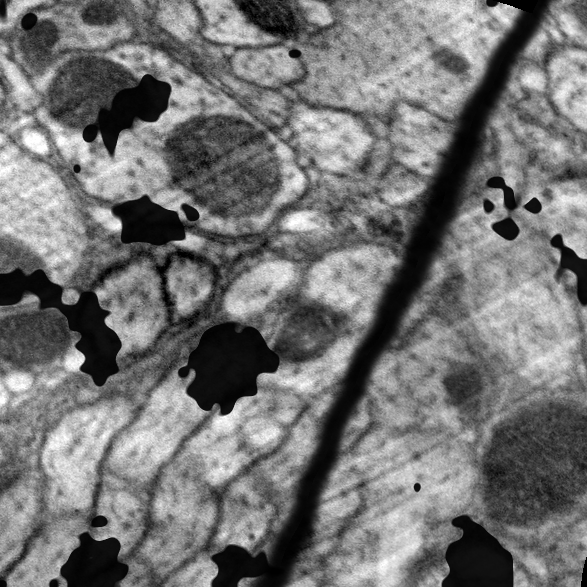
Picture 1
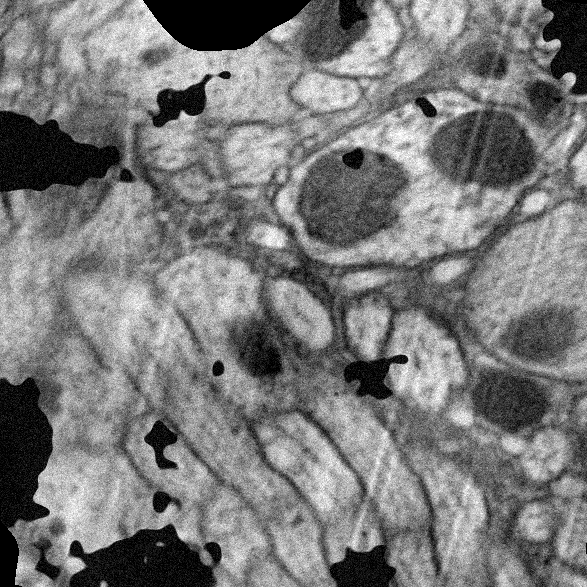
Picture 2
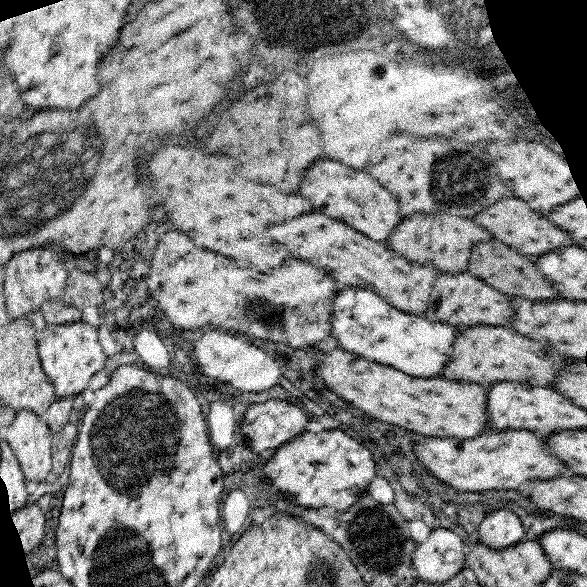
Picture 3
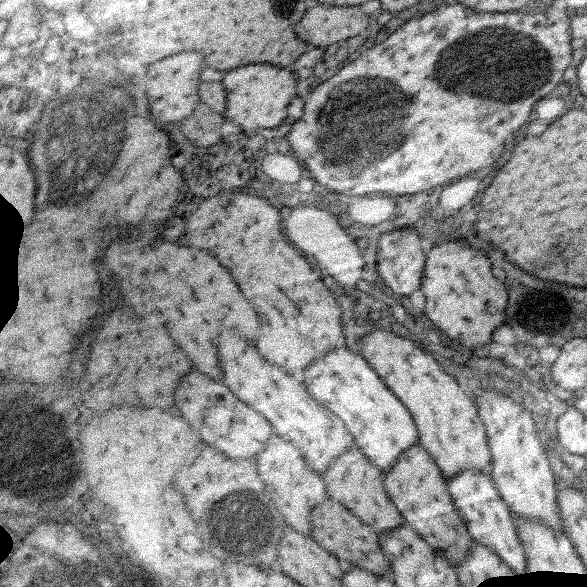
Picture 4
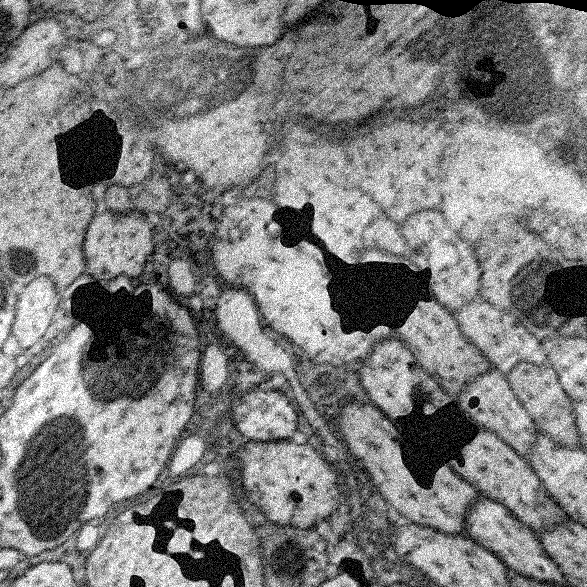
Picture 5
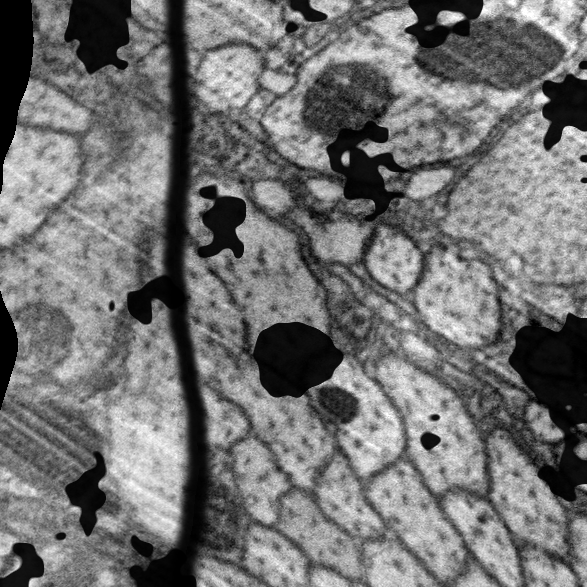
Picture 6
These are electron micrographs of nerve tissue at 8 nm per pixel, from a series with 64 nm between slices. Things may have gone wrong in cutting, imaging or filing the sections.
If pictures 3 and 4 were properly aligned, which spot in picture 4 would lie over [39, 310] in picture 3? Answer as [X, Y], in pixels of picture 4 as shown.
[209, 78]

